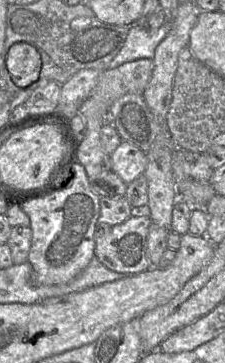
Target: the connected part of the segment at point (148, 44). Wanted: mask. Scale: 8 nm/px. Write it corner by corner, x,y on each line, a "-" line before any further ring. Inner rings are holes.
165,22
156,31
147,31
143,26
132,25
122,48
111,60
108,69
136,59
153,59
155,49
167,35
170,24
171,22

